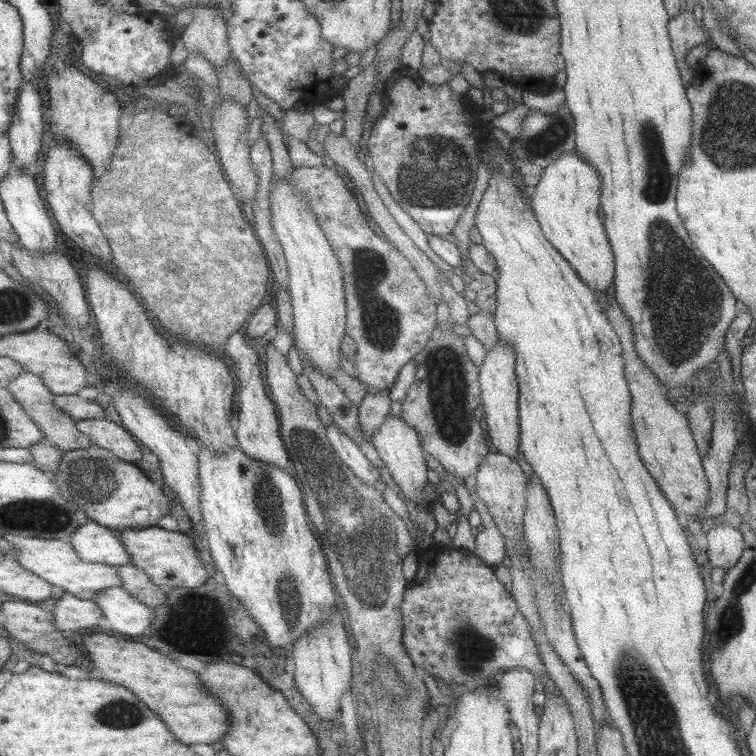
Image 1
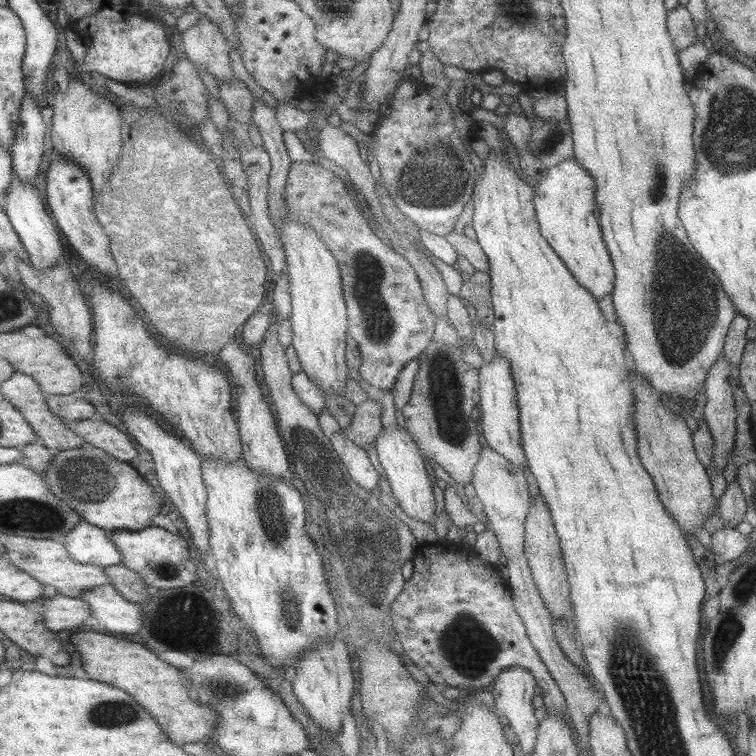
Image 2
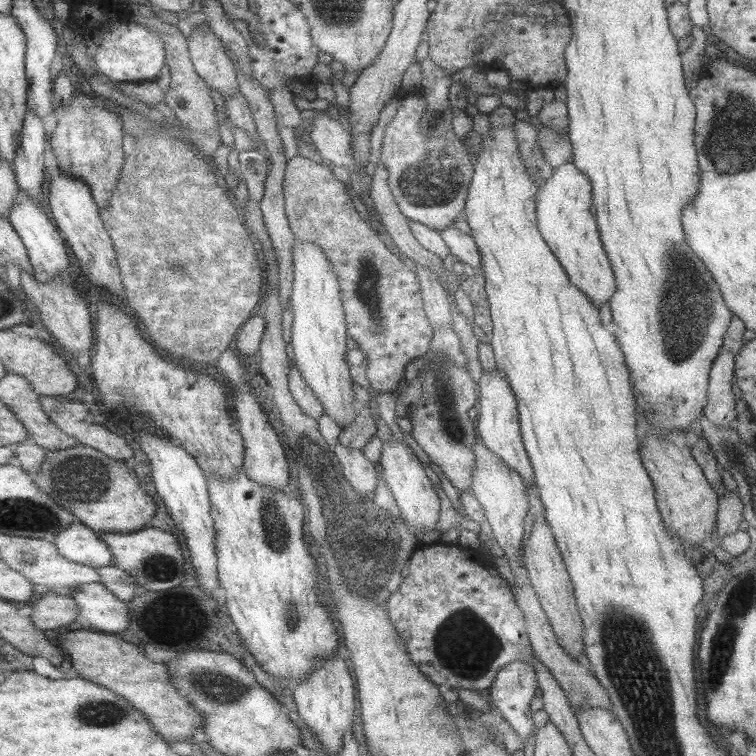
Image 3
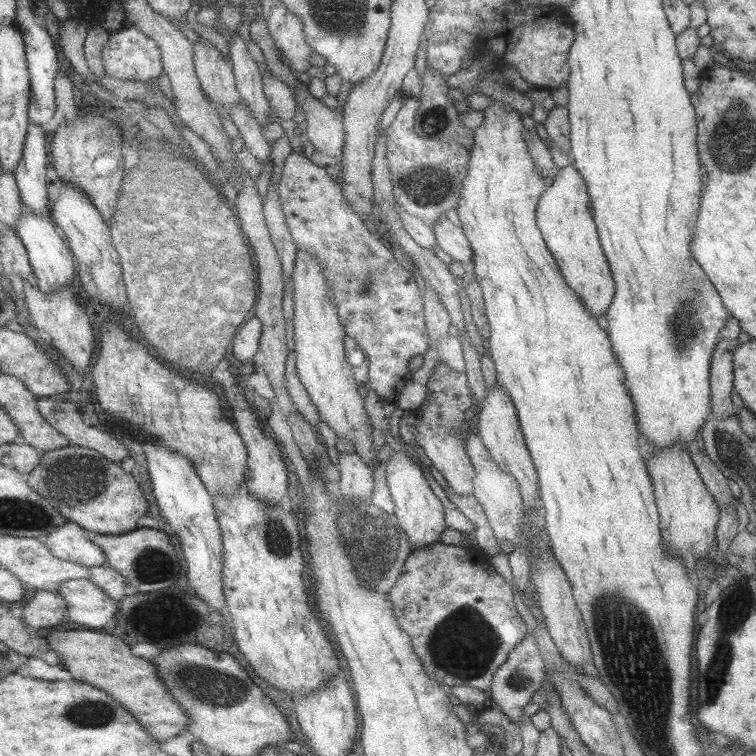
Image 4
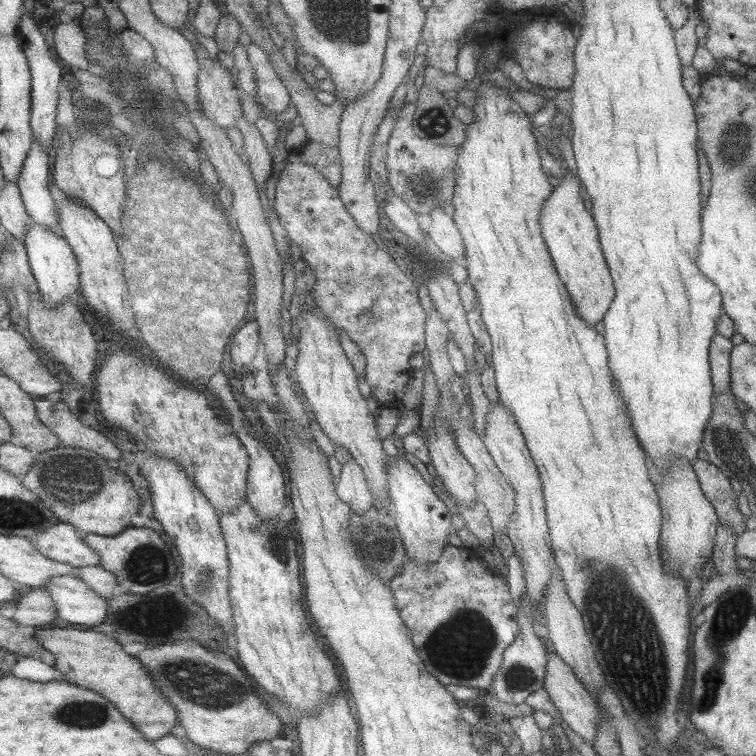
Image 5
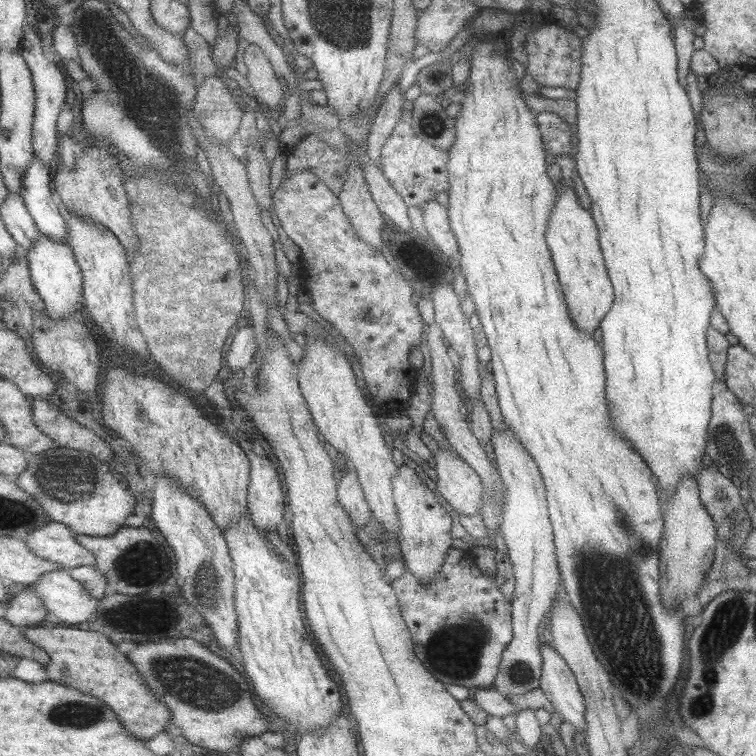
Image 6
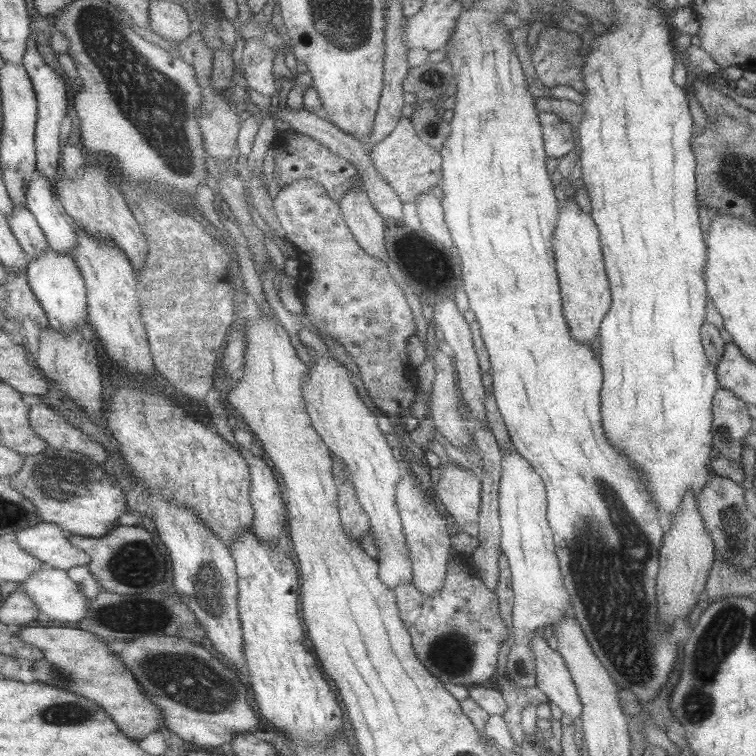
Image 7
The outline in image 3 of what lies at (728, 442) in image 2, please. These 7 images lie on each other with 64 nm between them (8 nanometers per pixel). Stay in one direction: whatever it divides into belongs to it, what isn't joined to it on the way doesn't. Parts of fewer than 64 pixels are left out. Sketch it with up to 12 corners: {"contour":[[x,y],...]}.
{"contour":[[723,346],[709,372],[705,418],[737,421],[734,356]]}

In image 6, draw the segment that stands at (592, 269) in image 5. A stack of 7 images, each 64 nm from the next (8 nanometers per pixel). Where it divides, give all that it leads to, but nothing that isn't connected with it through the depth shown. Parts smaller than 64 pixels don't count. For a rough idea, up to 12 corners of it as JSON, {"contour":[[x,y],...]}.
{"contour":[[570,182],[546,242],[572,321],[594,334],[615,295],[597,224]]}

